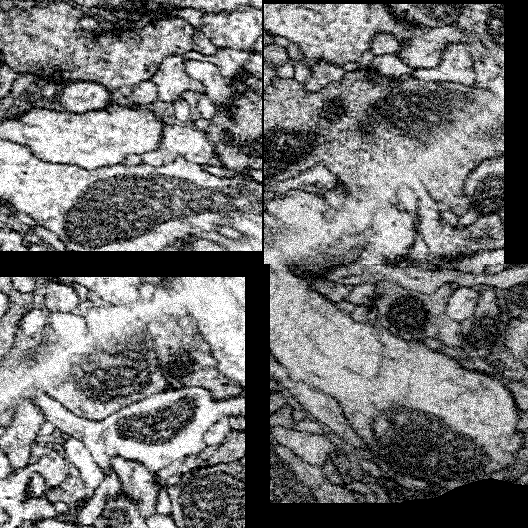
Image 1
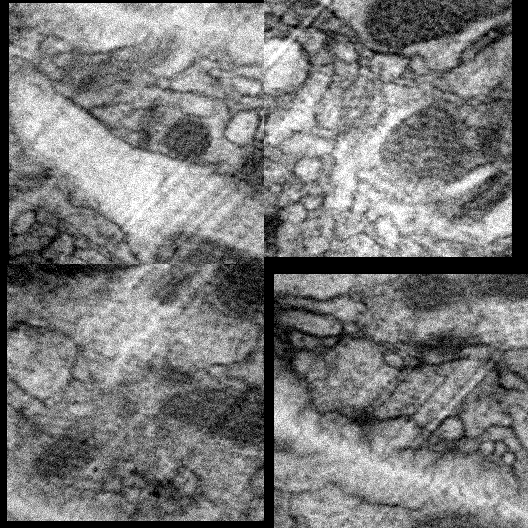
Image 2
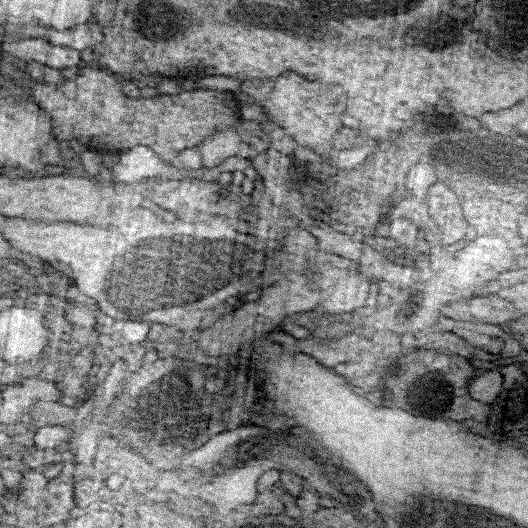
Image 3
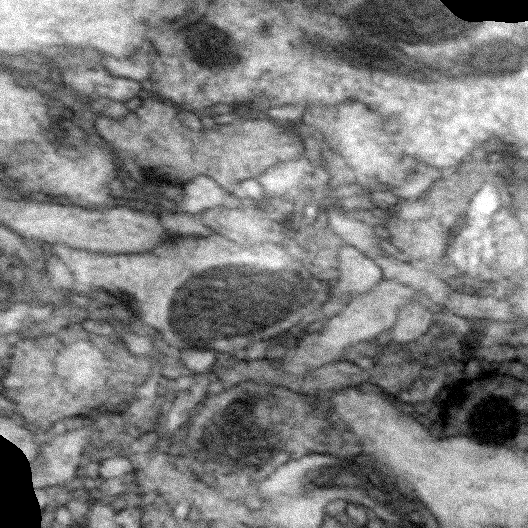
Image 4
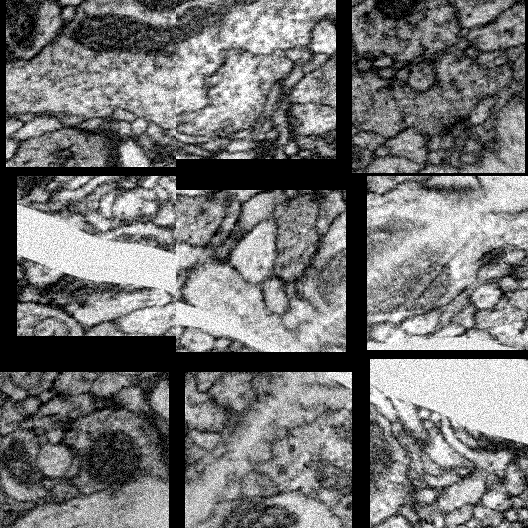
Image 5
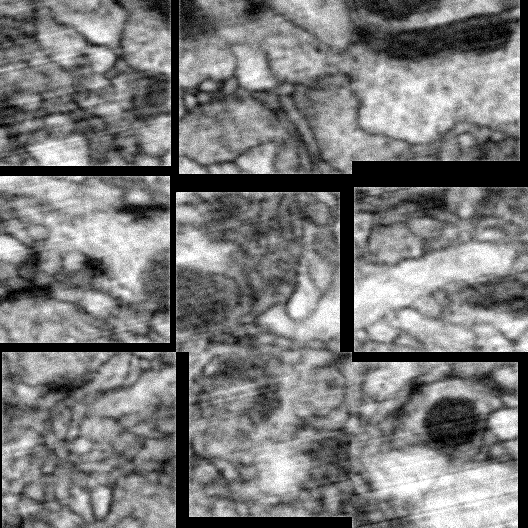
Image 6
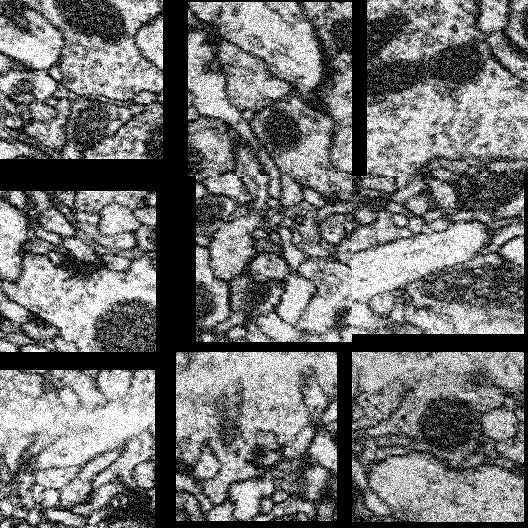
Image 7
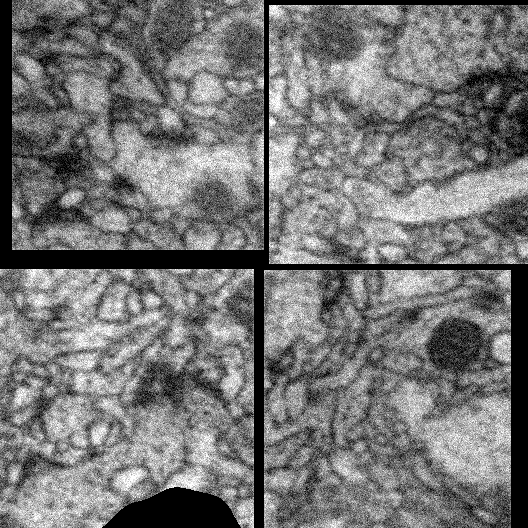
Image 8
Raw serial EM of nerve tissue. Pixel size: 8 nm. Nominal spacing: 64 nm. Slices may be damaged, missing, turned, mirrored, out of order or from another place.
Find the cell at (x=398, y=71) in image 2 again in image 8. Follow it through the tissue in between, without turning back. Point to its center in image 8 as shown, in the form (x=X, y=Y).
(x=203, y=239)

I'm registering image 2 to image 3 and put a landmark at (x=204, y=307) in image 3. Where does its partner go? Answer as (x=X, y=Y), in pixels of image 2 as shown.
(x=464, y=39)

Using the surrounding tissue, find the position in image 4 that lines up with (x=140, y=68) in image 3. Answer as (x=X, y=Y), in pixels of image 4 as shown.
(x=202, y=99)

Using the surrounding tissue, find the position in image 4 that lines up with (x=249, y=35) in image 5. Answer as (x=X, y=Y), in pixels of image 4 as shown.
(x=341, y=82)

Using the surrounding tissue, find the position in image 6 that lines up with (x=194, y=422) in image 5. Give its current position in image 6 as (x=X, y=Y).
(x=387, y=395)

